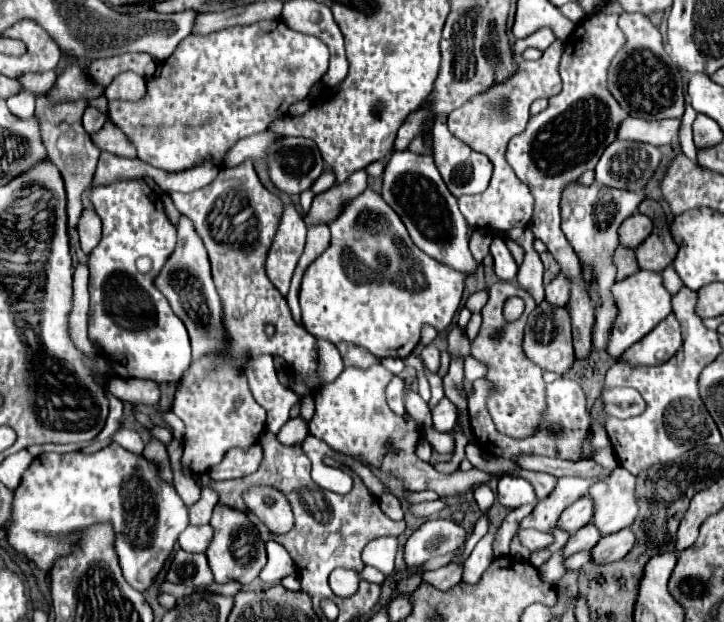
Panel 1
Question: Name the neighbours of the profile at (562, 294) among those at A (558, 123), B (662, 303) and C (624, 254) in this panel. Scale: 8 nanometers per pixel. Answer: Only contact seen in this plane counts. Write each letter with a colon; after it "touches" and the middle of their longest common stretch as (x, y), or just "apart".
A: touches (570, 284)
B: apart
C: apart

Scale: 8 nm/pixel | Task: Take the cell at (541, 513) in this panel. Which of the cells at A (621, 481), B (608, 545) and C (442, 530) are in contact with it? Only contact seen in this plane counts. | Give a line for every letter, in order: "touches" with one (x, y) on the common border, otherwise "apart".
A: touches (591, 485)
B: apart
C: apart

